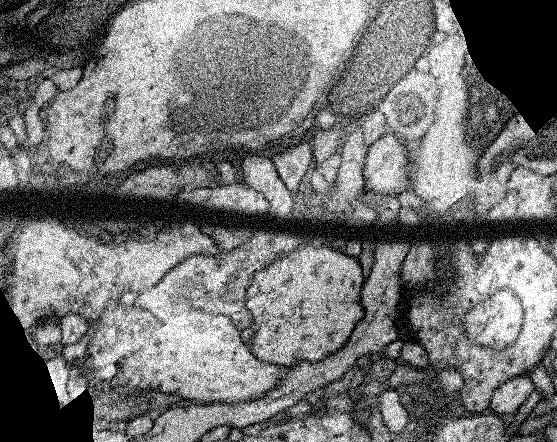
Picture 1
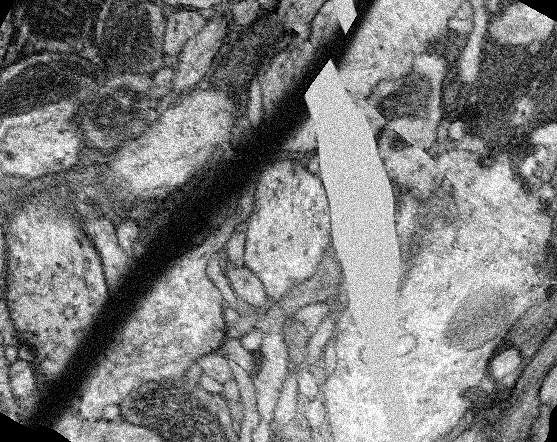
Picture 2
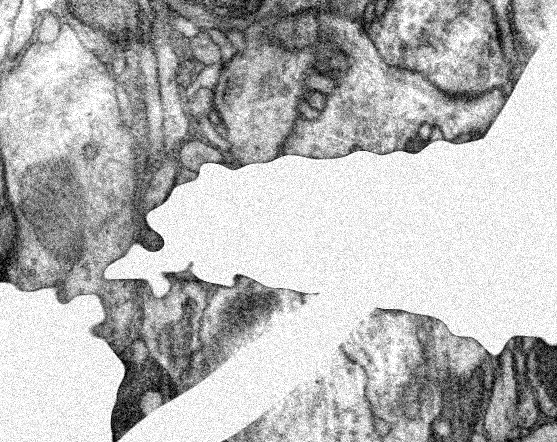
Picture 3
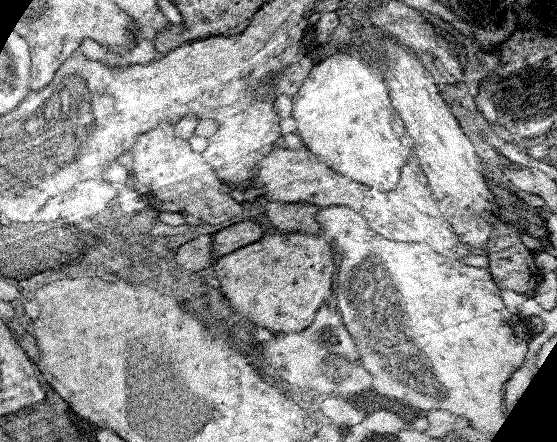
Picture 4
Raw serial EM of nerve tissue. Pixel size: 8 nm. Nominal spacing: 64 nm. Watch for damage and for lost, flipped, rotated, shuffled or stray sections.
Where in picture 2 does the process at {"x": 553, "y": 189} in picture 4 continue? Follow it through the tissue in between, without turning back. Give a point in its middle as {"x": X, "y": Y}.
{"x": 195, "y": 57}

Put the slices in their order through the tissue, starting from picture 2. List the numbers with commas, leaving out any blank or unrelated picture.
2, 3, 4, 1

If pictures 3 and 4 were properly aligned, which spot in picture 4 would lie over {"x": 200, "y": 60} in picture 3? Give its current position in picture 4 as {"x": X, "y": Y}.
{"x": 109, "y": 200}

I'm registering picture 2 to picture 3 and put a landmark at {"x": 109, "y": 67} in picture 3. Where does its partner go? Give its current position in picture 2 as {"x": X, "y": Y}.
{"x": 327, "y": 412}

